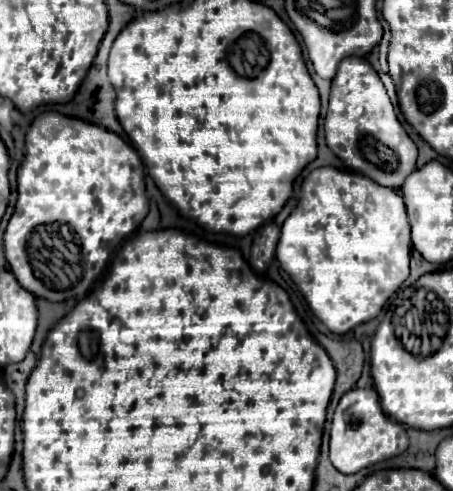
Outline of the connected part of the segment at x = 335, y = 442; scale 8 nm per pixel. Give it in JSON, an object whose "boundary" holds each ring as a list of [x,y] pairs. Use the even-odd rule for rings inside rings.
{"boundary":[[[352,388],[340,398],[332,418],[332,430],[330,430],[330,462],[342,474],[354,474],[370,464],[398,456],[406,448],[408,448],[406,428],[390,420],[382,412],[374,388]]]}

